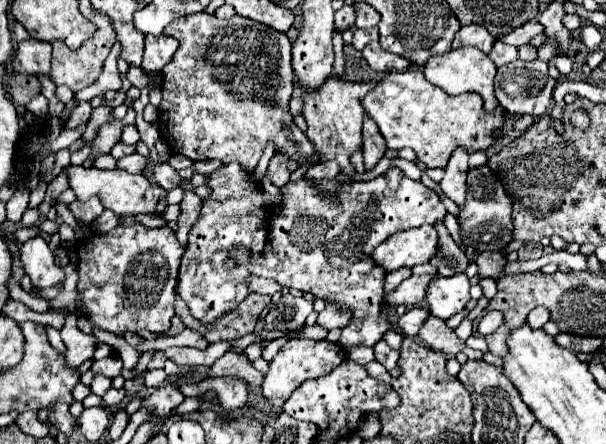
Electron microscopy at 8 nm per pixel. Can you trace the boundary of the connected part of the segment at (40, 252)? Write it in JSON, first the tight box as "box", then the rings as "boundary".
{"box":[22,234,64,289],"boundary":[[[40,234],[22,243],[22,263],[32,283],[40,289],[64,281],[62,267],[56,265],[52,249]]]}

